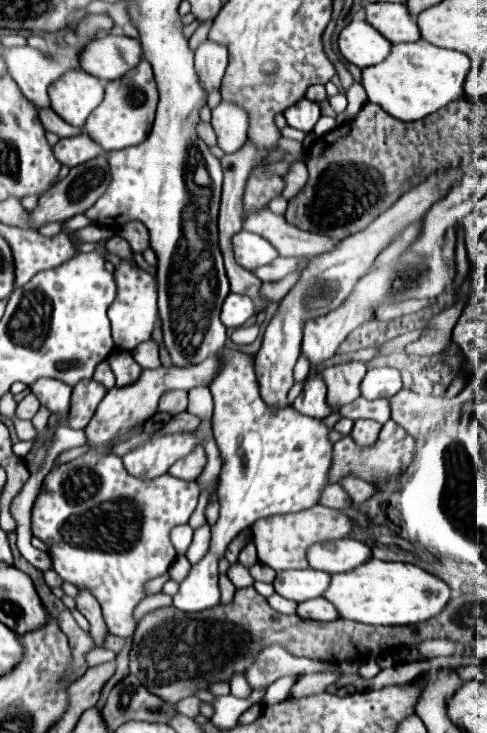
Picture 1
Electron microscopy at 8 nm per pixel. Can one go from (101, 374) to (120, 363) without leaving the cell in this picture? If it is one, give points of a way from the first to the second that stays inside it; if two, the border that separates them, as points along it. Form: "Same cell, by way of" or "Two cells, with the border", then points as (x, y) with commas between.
Two cells, with the border (107, 359), (109, 361), (109, 364), (111, 365), (112, 372), (114, 372), (116, 376), (115, 387)

